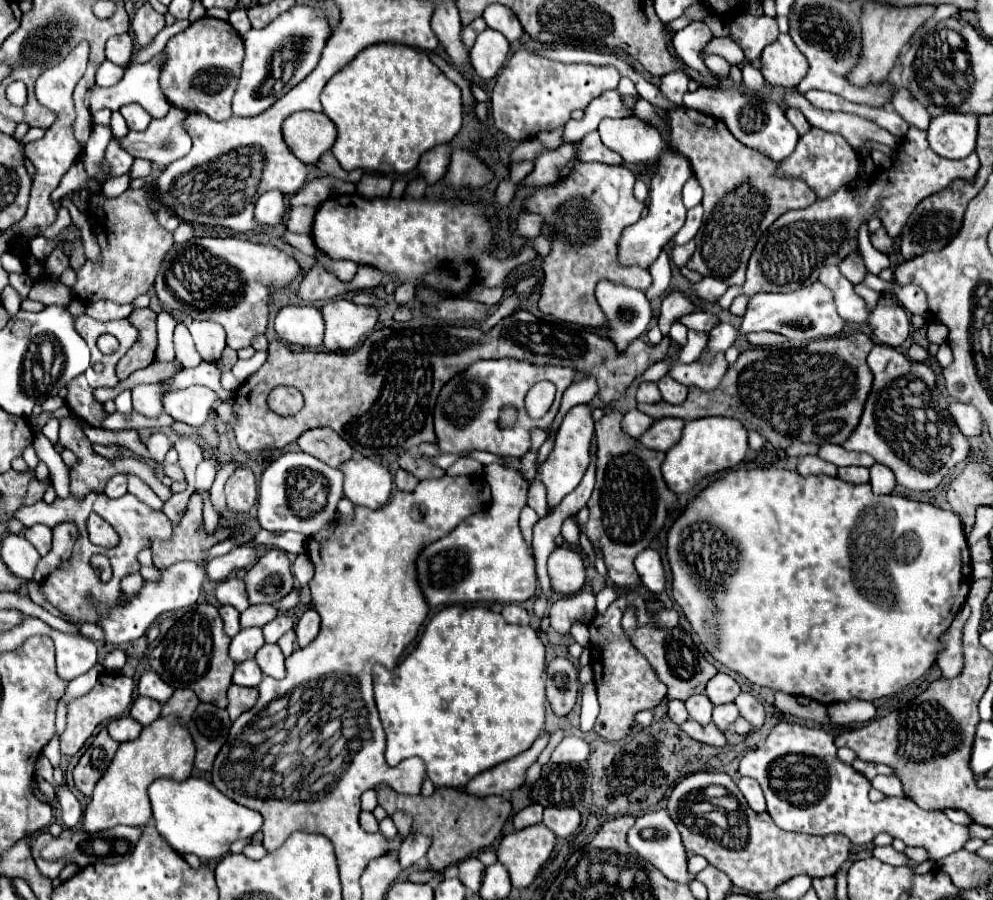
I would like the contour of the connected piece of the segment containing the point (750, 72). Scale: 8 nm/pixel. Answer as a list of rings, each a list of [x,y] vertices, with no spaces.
[[[746,63],[744,69],[742,69],[742,73],[744,73],[744,85],[750,91],[758,91],[758,89],[764,87],[764,77],[762,77],[762,73],[752,63]]]

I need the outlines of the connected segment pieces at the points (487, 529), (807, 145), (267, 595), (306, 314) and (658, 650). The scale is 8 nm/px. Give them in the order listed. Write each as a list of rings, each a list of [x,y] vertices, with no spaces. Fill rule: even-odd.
[[[496,463],[486,465],[484,473],[491,489],[492,507],[466,517],[452,533],[428,545],[418,557],[420,587],[432,607],[466,601],[522,603],[536,593],[534,555],[519,527],[528,481],[518,471]]]
[[[812,127],[808,133],[802,135],[792,157],[780,163],[780,173],[802,177],[816,191],[818,197],[826,197],[832,191],[836,191],[840,185],[853,185],[858,176],[859,166],[858,156],[842,135]]]
[[[270,549],[244,577],[250,603],[276,605],[294,589],[294,575],[284,551]]]
[[[294,303],[278,311],[274,331],[284,343],[302,347],[320,347],[324,337],[324,319],[314,303]]]
[[[633,607],[626,609],[621,625],[630,639],[630,643],[648,659],[648,663],[658,673],[660,681],[668,687],[668,699],[686,701],[690,695],[704,693],[706,683],[718,673],[716,667],[712,663],[708,663],[708,659],[696,649],[690,635],[686,631],[682,631],[680,627],[666,631],[666,629],[658,629],[654,625],[638,625],[636,611]]]

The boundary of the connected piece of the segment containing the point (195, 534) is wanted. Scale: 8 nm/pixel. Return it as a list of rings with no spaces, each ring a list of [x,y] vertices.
[[[192,493],[188,505],[186,505],[186,511],[180,519],[178,525],[172,527],[172,537],[168,541],[160,541],[160,539],[154,539],[152,541],[152,559],[154,559],[154,567],[156,569],[166,569],[170,567],[172,563],[178,563],[178,561],[194,561],[194,563],[202,563],[208,555],[208,549],[214,547],[216,543],[222,543],[226,541],[228,537],[232,537],[234,533],[240,533],[240,529],[232,529],[232,527],[216,527],[214,533],[208,533],[204,529],[204,521],[202,521],[202,497],[198,493]]]

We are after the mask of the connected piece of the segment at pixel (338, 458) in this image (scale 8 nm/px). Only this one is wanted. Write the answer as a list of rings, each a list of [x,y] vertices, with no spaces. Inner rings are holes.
[[[318,427],[302,433],[298,437],[298,447],[330,467],[338,467],[340,463],[352,459],[354,453],[352,447],[330,427]]]

